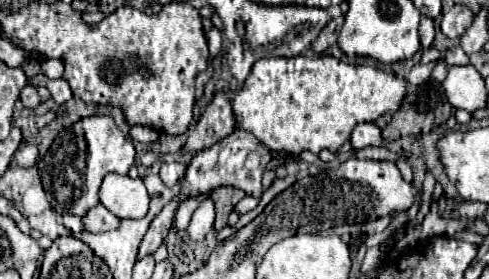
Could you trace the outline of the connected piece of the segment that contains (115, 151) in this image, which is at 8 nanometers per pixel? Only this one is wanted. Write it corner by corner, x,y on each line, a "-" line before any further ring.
87,116
63,128
39,162
47,200
57,214
83,216
91,206
99,204
99,186
105,174
127,174
135,162
135,146
111,116

